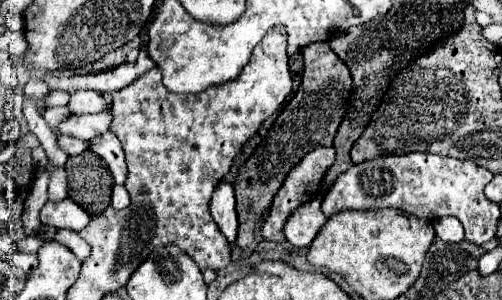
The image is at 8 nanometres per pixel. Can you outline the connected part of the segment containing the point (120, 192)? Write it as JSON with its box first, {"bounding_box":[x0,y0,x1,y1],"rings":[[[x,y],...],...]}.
{"bounding_box":[111,186,129,210],"rings":[[[113,186],[111,206],[113,206],[115,210],[121,210],[121,208],[127,208],[127,206],[129,206],[129,194],[127,194],[125,186]]]}

